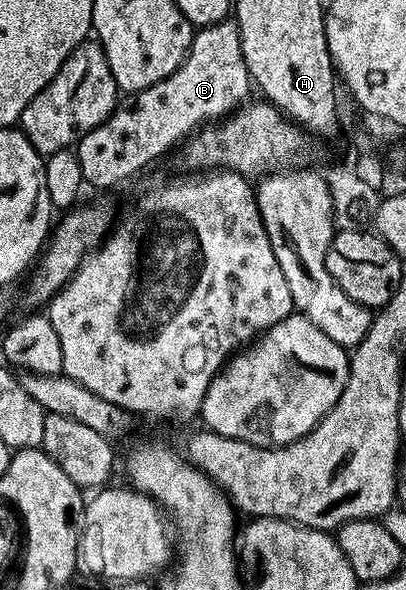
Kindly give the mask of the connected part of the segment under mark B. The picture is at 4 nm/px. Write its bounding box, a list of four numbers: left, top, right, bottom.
[77,22,253,188]

